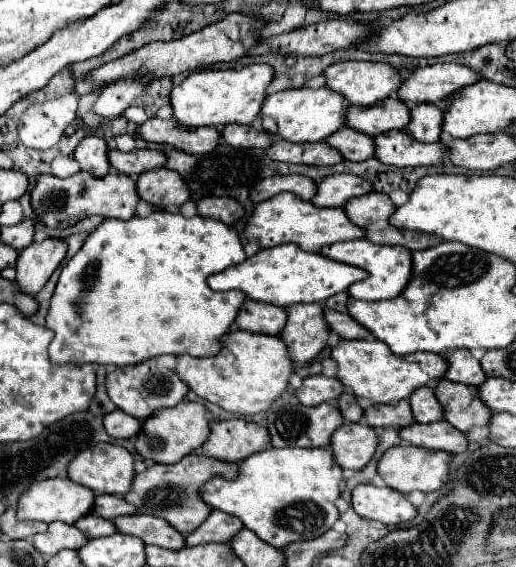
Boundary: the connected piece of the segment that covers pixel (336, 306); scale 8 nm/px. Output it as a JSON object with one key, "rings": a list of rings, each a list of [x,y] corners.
{"rings":[[[342,292],[342,294],[336,294],[334,298],[328,298],[324,302],[324,318],[326,318],[326,322],[328,322],[330,330],[334,330],[336,334],[340,334],[346,340],[368,338],[370,332],[348,314],[348,304],[346,304],[348,298],[350,298],[350,294]]]}

